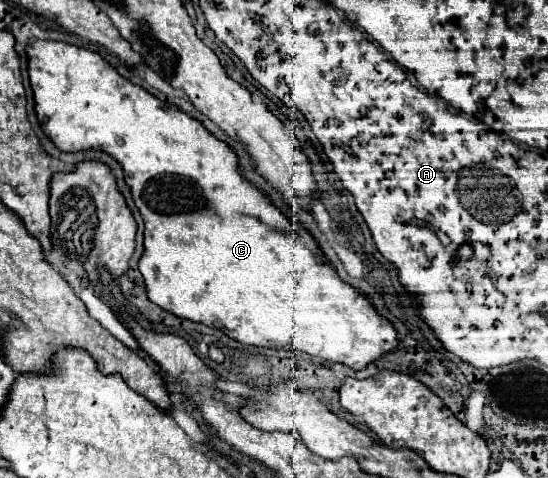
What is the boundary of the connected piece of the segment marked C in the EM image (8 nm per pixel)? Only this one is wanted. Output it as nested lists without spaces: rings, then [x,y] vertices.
[[[34,42],[28,46],[28,58],[30,58],[30,64],[28,64],[30,82],[32,82],[32,90],[34,90],[34,100],[36,100],[36,114],[38,114],[38,120],[42,124],[44,132],[48,134],[48,138],[60,150],[66,150],[66,152],[102,148],[104,152],[112,154],[122,164],[124,174],[126,174],[126,184],[132,188],[134,202],[136,202],[136,206],[144,218],[144,226],[146,226],[146,230],[144,230],[144,248],[146,250],[140,258],[138,268],[146,280],[148,298],[154,304],[158,304],[160,308],[164,308],[180,318],[188,318],[194,322],[202,322],[206,326],[220,328],[230,338],[234,338],[242,344],[264,346],[264,348],[294,348],[294,350],[302,350],[306,354],[318,356],[322,360],[346,364],[352,370],[364,370],[368,364],[386,356],[388,352],[392,352],[398,346],[396,328],[384,316],[380,316],[378,310],[374,310],[374,304],[366,298],[366,294],[362,294],[358,288],[350,286],[348,282],[344,282],[338,276],[334,266],[322,254],[316,238],[304,226],[296,228],[296,224],[292,224],[290,218],[280,208],[276,208],[274,202],[260,188],[256,188],[252,182],[248,182],[242,176],[240,160],[238,160],[236,152],[228,144],[218,140],[214,134],[210,134],[196,118],[188,116],[174,104],[166,104],[162,100],[158,100],[142,86],[136,86],[130,80],[122,78],[116,68],[112,68],[100,54],[96,54],[92,50],[70,46],[64,42],[42,42],[42,44]]]

